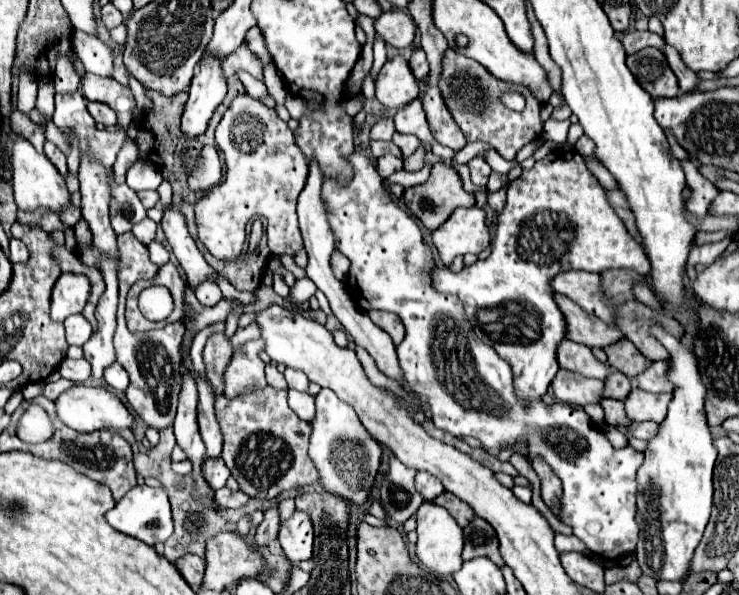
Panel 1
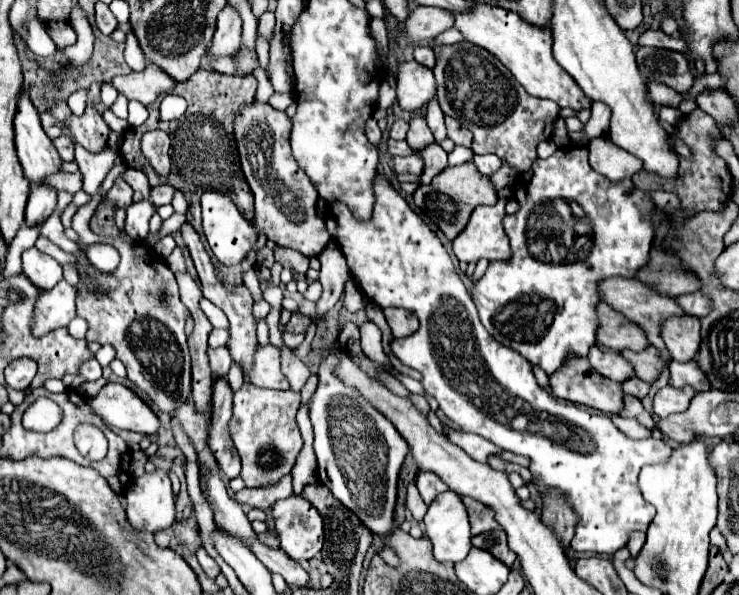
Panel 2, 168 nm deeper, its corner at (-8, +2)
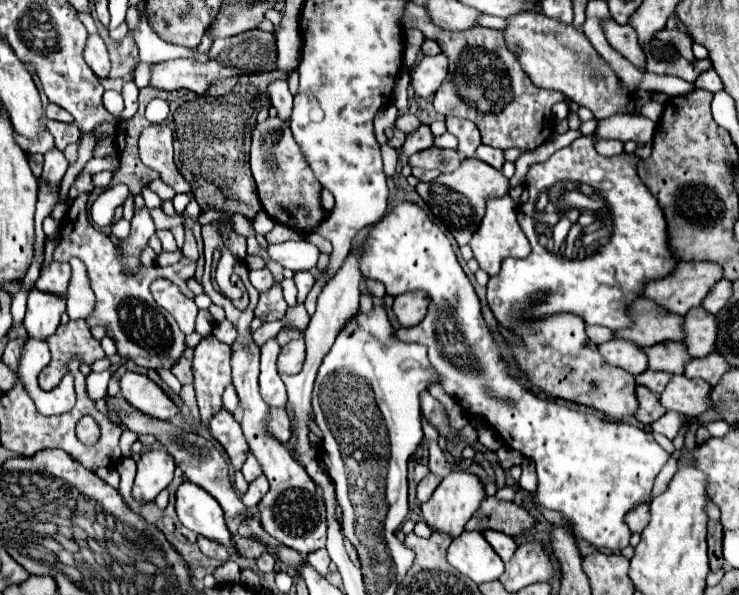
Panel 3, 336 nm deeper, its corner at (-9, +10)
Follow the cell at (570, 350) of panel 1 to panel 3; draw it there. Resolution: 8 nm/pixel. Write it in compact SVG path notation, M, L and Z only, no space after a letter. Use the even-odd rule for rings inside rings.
M612 338L610 342L600 344L598 350L608 364L612 364L616 368L624 368L626 372L630 372L634 376L642 374L648 368L648 360L646 360L642 348L636 346L634 342Z

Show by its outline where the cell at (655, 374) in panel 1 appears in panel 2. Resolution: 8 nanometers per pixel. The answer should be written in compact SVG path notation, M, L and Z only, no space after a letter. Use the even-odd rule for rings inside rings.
M695 360L691 362L671 362L669 364L669 372L671 372L671 380L669 384L675 388L683 388L683 386L693 386L697 392L701 390L709 390L711 382L707 380L707 374L699 368L699 364Z

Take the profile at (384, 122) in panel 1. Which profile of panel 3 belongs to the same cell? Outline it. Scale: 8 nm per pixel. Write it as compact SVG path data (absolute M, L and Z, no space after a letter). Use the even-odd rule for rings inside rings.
M400 114L396 120L396 128L402 132L414 132L420 126L420 120L414 114Z

